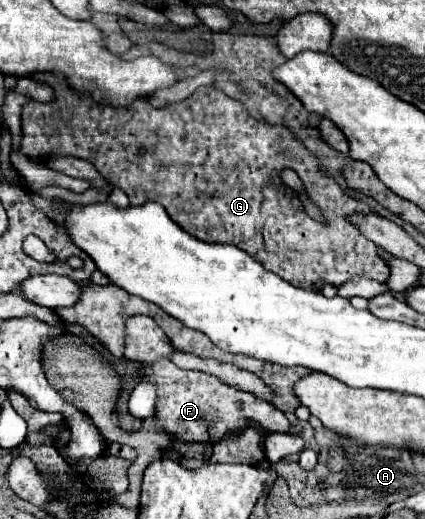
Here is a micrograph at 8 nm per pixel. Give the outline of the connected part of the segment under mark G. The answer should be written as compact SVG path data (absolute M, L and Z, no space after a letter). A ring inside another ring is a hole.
M37 72L35 80L49 84L55 90L55 102L41 104L29 100L29 104L23 108L21 152L27 158L43 162L57 154L85 158L103 174L109 184L121 188L129 196L129 202L133 206L145 204L147 200L163 204L167 214L185 232L203 242L223 242L245 250L267 270L275 272L295 288L307 290L311 286L311 290L321 290L325 284L341 286L355 274L373 278L377 282L385 282L389 278L387 264L377 254L377 246L361 236L361 232L347 218L355 212L369 214L371 210L355 198L347 196L333 178L327 178L323 172L319 172L317 158L305 150L305 146L291 134L291 130L283 126L269 126L251 118L241 102L225 96L213 86L199 88L199 92L193 92L193 96L183 102L167 106L167 110L157 110L145 98L119 108L107 102L95 102L89 94L73 92L73 88L67 84L67 76L61 76L61 72ZM139 146L145 146L147 152L139 154ZM283 168L293 168L299 174L303 184L307 184L309 198L321 208L327 222L317 222L305 214L299 194L295 190L291 192L281 182L279 174Z

